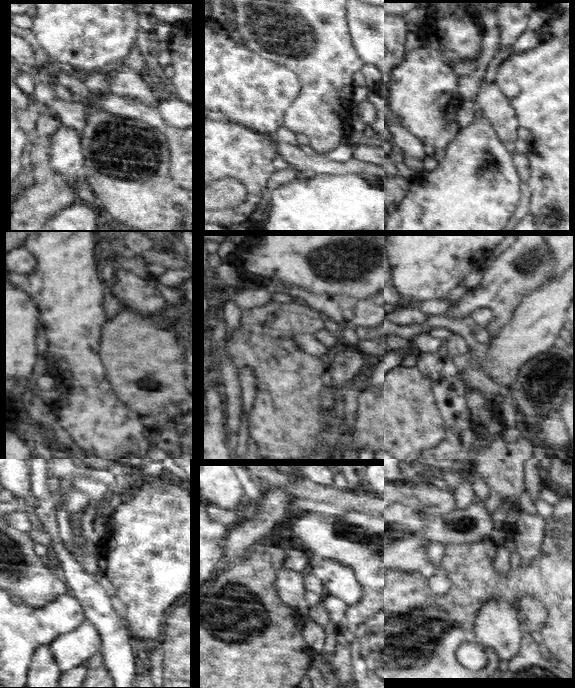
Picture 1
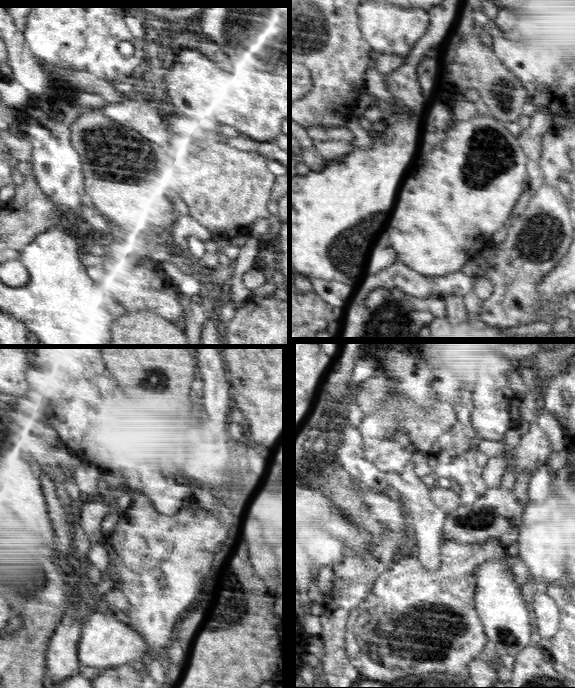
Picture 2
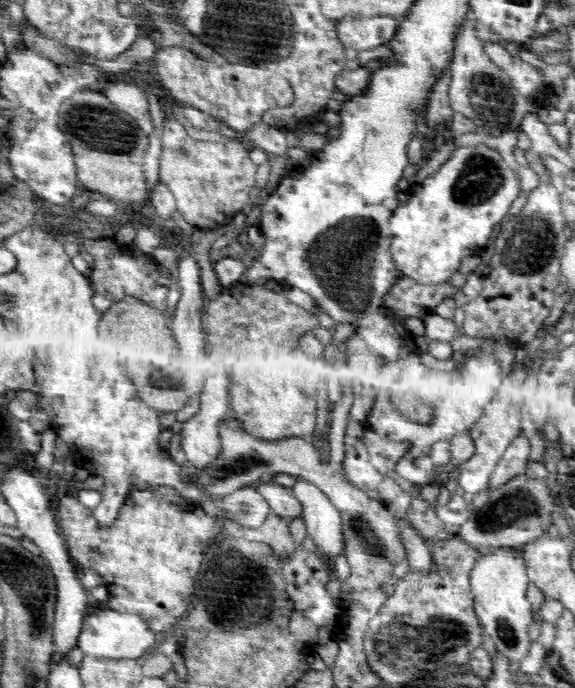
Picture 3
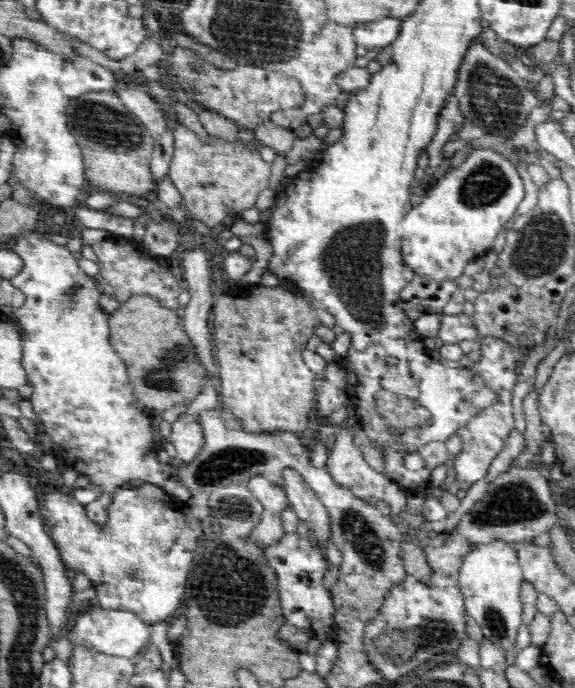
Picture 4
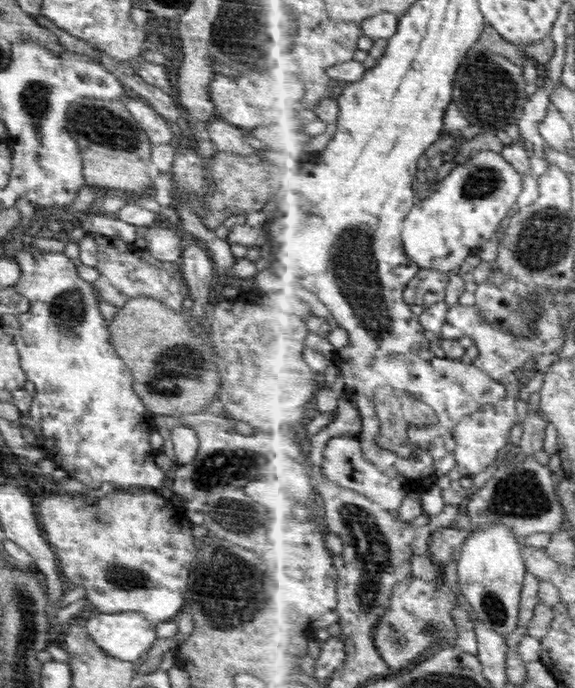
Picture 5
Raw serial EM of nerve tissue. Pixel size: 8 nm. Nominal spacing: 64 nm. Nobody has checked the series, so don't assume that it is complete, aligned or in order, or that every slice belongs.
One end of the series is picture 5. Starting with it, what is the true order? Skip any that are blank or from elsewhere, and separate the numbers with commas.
5, 4, 3, 2, 1

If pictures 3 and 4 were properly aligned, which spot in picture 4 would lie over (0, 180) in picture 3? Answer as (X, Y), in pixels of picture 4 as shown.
(8, 181)

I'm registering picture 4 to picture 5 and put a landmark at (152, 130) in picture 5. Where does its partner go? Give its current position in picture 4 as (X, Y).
(152, 125)

